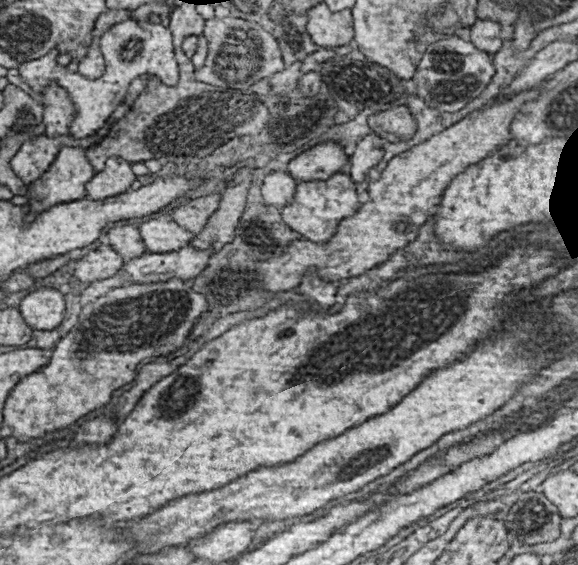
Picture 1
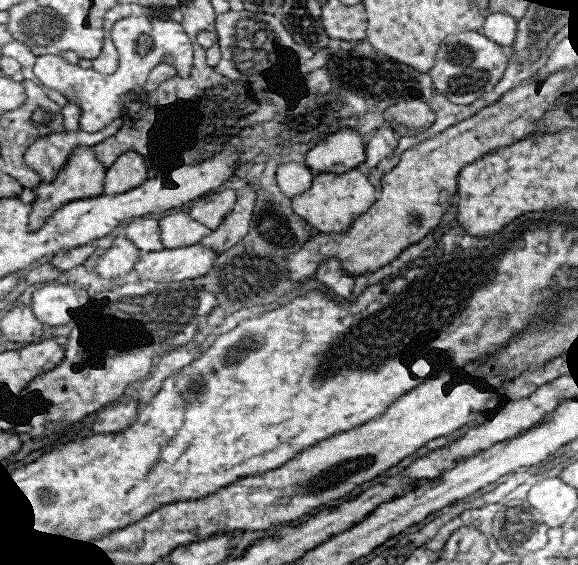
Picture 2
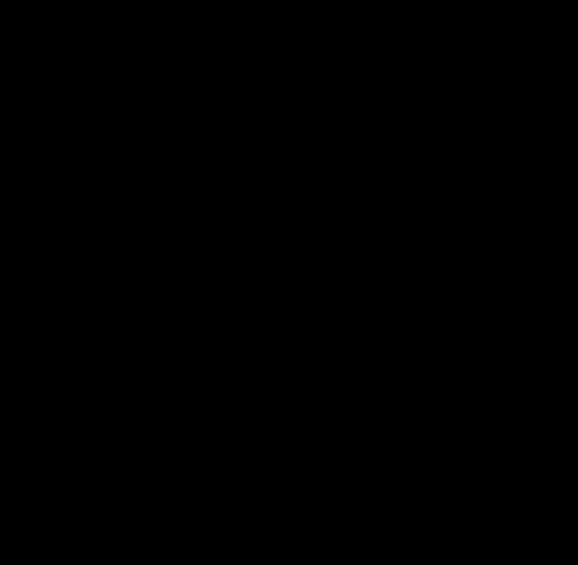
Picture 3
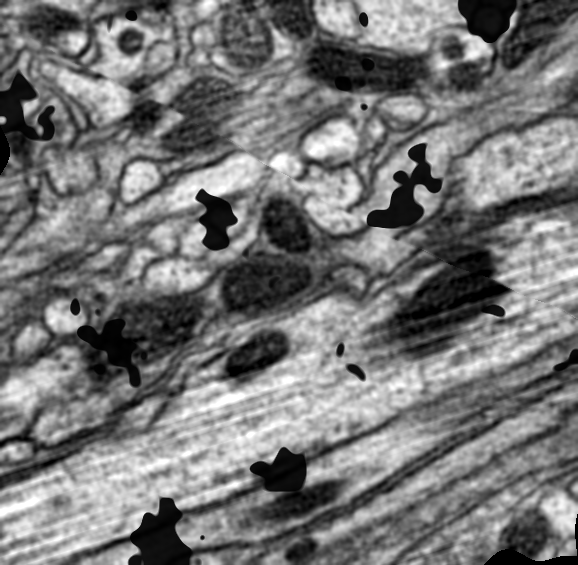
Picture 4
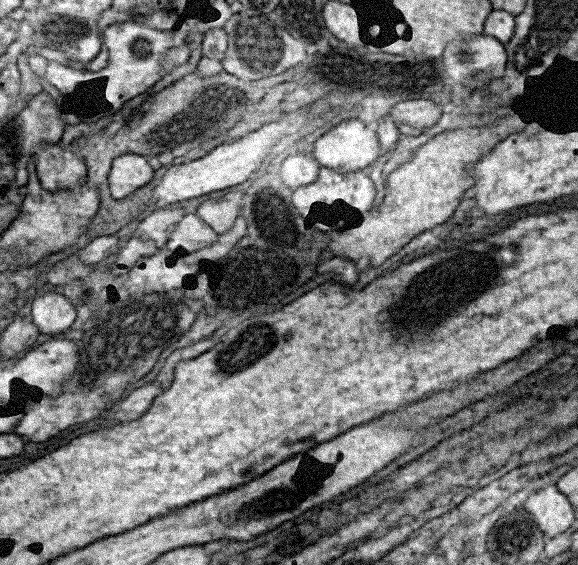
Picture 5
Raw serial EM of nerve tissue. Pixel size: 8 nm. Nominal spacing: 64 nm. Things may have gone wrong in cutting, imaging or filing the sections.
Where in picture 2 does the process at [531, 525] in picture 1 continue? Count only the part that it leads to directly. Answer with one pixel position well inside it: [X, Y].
[519, 528]

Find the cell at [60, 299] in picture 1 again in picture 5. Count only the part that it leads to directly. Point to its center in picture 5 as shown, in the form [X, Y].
[53, 314]

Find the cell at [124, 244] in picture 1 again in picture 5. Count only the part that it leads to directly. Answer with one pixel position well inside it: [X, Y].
[159, 226]

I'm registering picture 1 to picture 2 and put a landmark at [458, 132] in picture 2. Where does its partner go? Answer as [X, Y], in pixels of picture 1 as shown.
[445, 138]

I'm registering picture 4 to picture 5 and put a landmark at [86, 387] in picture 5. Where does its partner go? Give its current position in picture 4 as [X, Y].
[98, 393]

